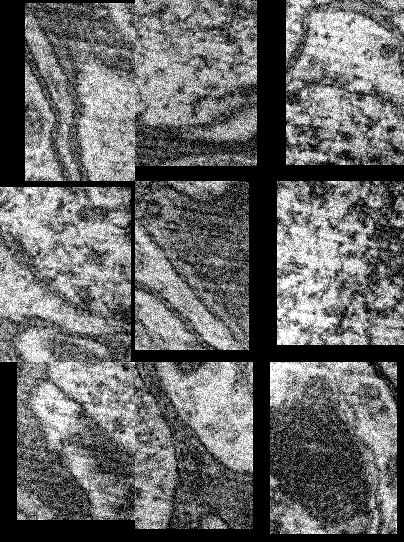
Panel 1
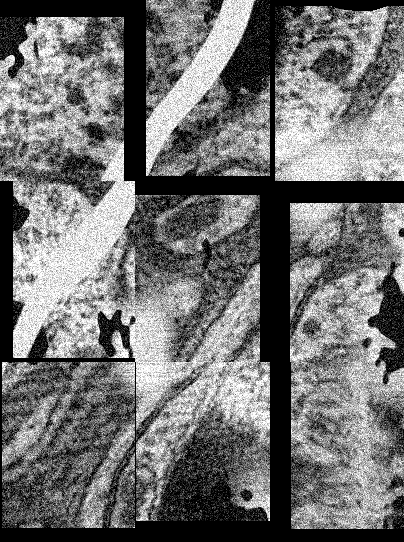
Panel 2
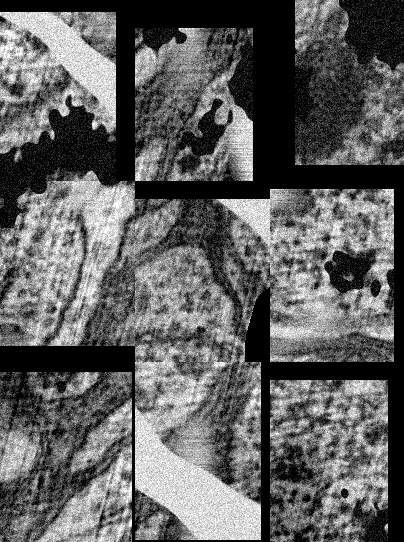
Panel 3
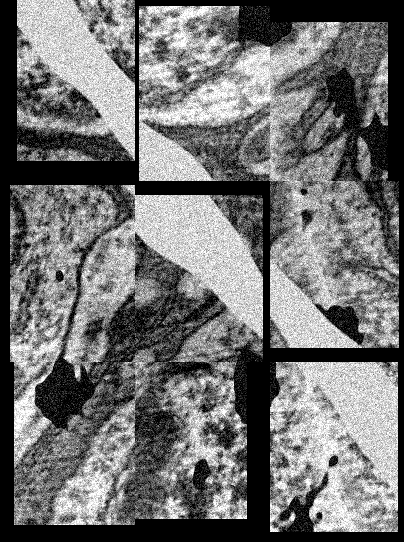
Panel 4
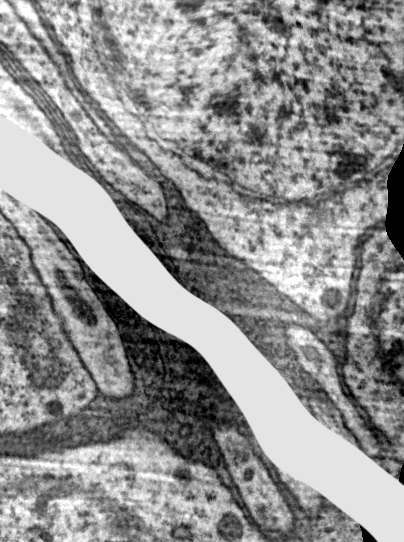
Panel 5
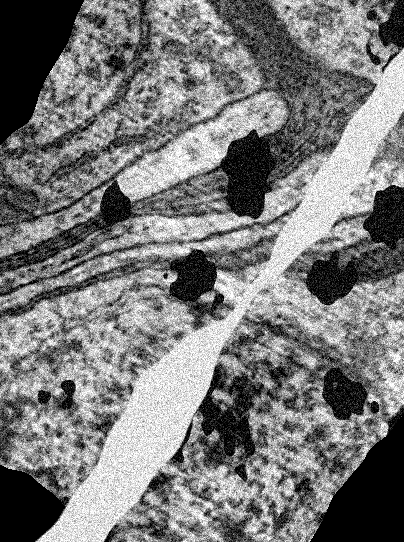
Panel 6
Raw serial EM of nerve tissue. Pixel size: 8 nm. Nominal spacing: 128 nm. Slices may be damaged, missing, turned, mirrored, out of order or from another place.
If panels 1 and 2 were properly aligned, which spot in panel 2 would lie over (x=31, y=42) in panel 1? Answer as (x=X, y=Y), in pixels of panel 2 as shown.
(x=130, y=434)

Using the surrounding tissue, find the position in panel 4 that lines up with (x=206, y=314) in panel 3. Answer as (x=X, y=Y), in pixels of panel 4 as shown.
(x=356, y=243)

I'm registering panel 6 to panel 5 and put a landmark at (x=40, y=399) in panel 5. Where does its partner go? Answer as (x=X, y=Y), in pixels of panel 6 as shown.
(x=198, y=53)

